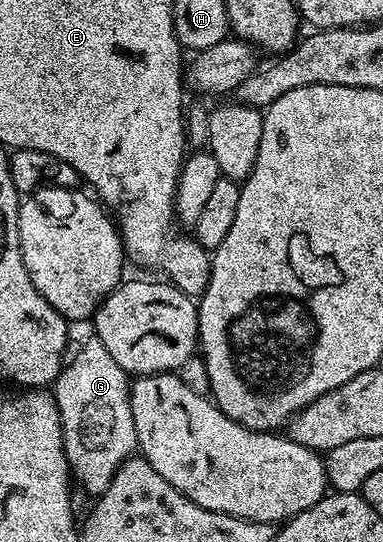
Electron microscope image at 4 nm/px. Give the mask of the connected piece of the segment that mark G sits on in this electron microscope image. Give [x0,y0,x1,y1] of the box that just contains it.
[52,336,137,498]

